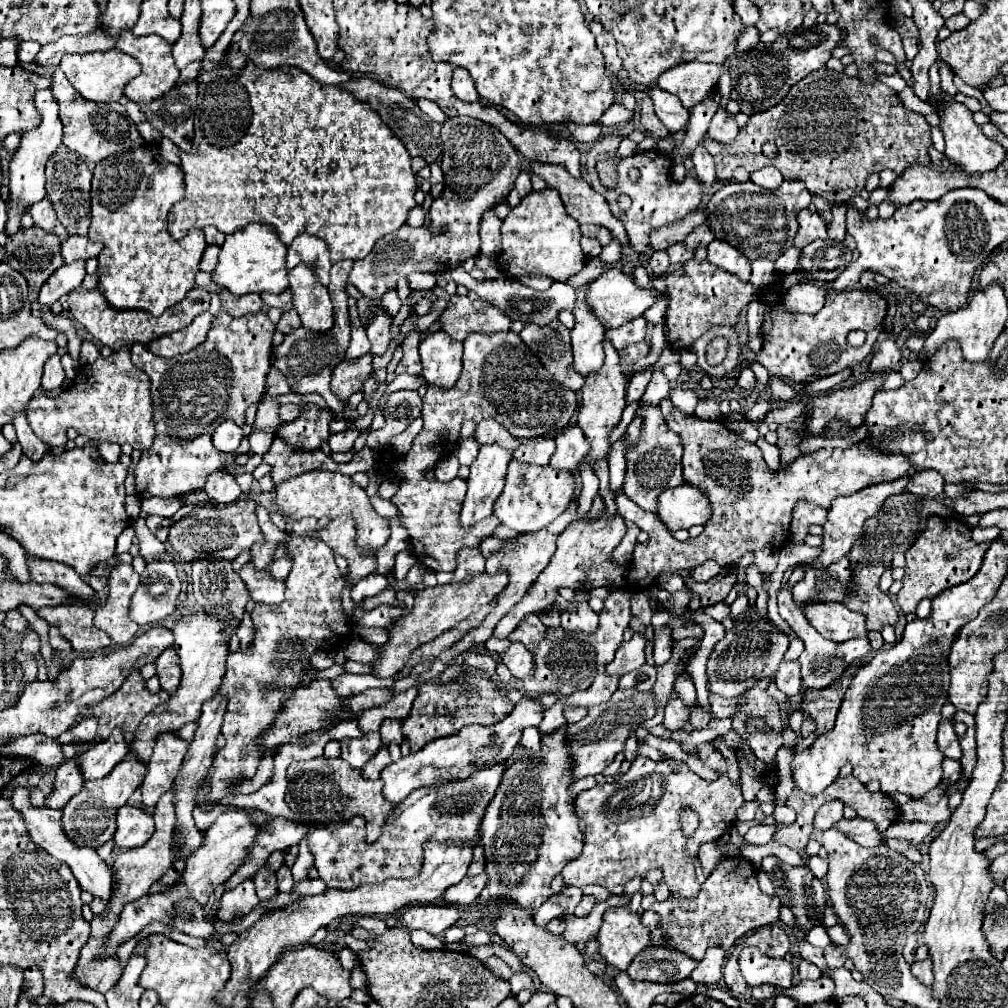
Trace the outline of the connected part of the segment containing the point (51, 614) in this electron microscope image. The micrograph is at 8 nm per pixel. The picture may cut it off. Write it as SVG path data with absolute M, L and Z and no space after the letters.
M55 606L55 608L41 608L39 614L49 622L61 628L61 634L71 642L75 652L91 652L97 648L105 648L111 644L111 640L97 628L87 624L93 624L93 610L89 606Z

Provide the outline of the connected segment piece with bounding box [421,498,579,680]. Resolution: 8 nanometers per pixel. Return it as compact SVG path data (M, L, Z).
M573 498L573 502L569 502L567 510L565 510L555 522L551 522L549 526L545 526L545 528L541 528L541 530L537 530L537 532L523 532L523 534L519 534L519 536L515 536L515 538L509 538L507 544L505 544L499 552L493 552L493 554L487 556L485 570L487 570L489 574L507 572L507 574L509 574L509 586L499 594L499 598L497 598L497 608L483 620L483 624L481 624L479 628L471 630L471 632L469 632L461 642L457 642L451 650L445 650L439 658L435 658L431 670L427 670L425 674L421 674L421 678L425 678L425 680L435 678L435 676L441 674L441 672L451 664L451 660L453 660L457 654L461 654L465 648L469 648L469 646L473 646L473 644L477 644L477 642L487 642L487 640L489 640L489 636L491 636L495 624L499 622L499 618L501 618L503 614L507 614L507 612L521 600L521 596L529 590L529 586L537 580L537 576L539 576L539 574L545 570L545 566L549 564L549 560L551 560L551 556L553 556L553 550L555 550L555 546L557 546L557 544L555 544L555 542L557 542L557 536L577 518L577 506L579 506L579 502Z

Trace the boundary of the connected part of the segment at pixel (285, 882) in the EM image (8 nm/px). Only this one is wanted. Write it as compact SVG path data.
M281 866L277 870L277 886L279 886L279 892L285 892L285 894L291 894L293 892L293 878L291 878L291 868L289 866Z

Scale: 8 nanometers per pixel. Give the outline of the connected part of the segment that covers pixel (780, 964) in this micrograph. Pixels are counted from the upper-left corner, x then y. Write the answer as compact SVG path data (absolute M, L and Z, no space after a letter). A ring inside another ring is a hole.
M745 948L739 954L739 964L741 964L743 978L751 988L767 984L767 982L781 988L791 986L793 966L787 960L769 958L761 954L757 948Z

